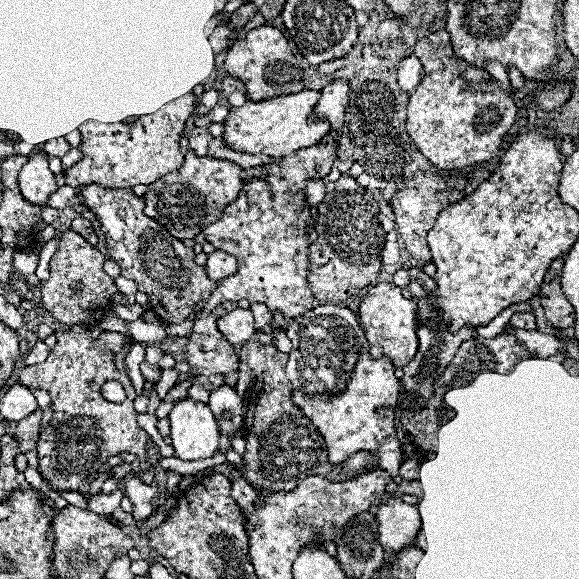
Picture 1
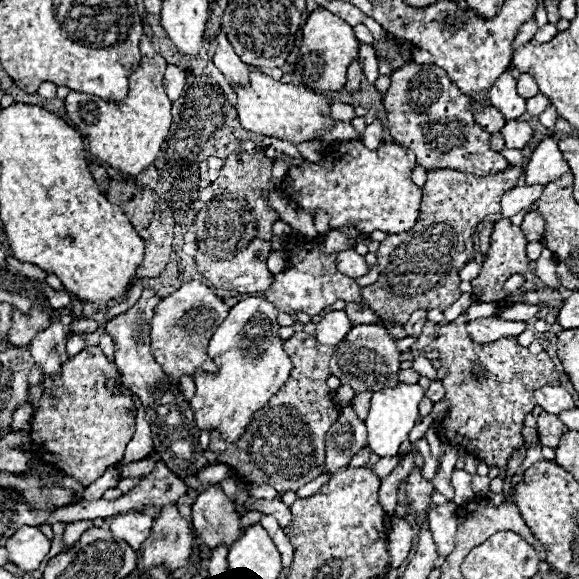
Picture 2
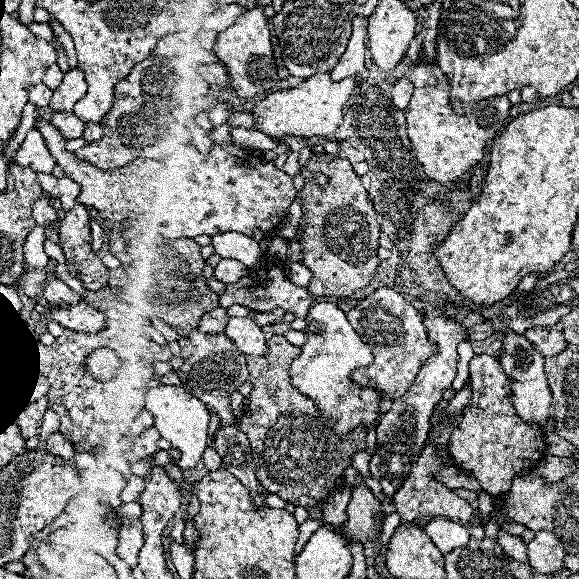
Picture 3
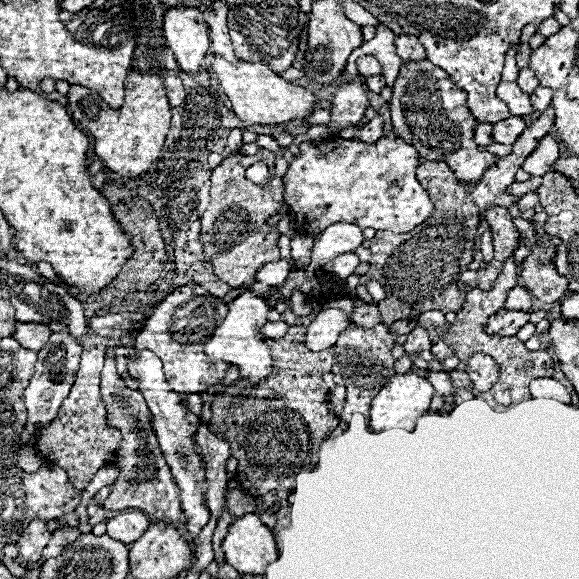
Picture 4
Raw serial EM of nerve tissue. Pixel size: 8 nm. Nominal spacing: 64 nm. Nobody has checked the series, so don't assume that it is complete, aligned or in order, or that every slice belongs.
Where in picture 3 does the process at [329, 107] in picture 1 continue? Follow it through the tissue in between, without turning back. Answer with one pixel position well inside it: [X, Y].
[351, 62]

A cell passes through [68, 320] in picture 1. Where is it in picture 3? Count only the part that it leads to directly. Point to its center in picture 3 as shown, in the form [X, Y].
[73, 232]

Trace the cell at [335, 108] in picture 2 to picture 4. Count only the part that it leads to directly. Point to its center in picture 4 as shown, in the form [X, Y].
[322, 116]

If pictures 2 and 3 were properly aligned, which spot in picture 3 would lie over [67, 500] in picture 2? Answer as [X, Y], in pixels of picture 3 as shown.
[509, 507]

